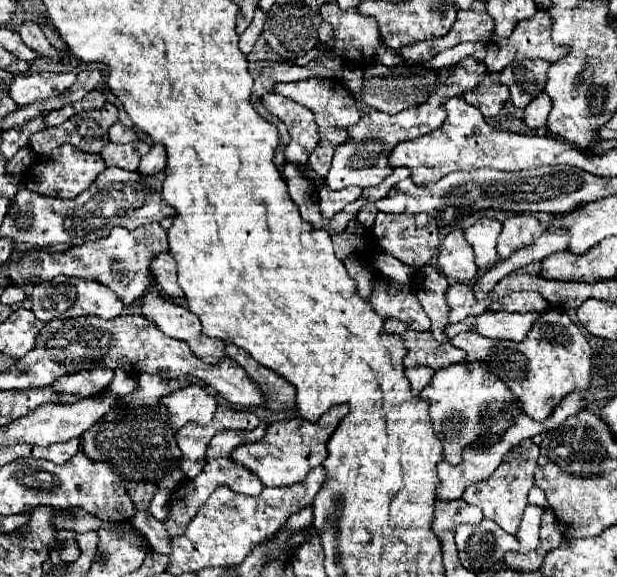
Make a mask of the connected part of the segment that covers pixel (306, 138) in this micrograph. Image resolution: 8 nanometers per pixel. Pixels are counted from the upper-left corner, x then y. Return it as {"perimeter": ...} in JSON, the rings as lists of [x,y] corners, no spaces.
{"perimeter":[[[266,93],[262,97],[262,105],[270,115],[278,117],[288,127],[290,143],[284,149],[286,161],[304,165],[320,141],[314,113],[278,93]]]}

